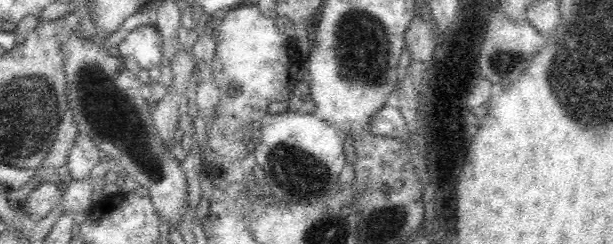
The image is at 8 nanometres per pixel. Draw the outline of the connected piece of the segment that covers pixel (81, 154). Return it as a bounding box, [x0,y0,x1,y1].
[65,132,103,181]

